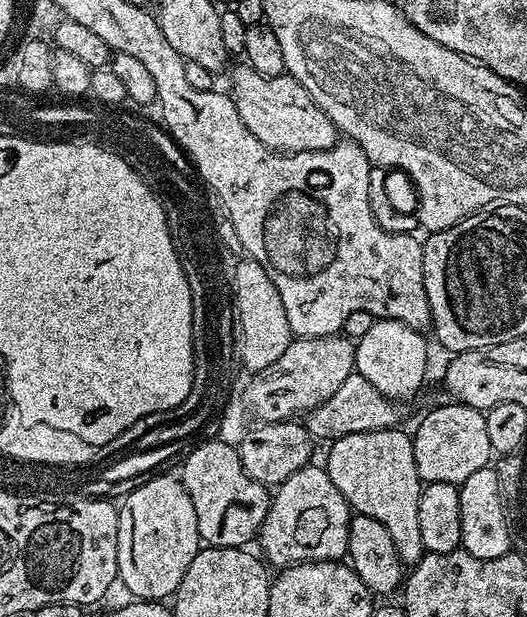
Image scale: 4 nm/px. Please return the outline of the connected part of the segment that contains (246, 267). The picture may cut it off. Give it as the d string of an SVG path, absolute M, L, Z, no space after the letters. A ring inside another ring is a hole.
M241 258L234 269L231 298L234 300L235 330L238 332L238 359L240 357L244 362L248 373L255 373L274 365L274 361L278 361L278 357L286 353L294 336L290 329L290 321L286 321L286 308L282 306L282 297L278 289L274 289L274 281L270 281L270 273L266 273L266 269L258 261Z

